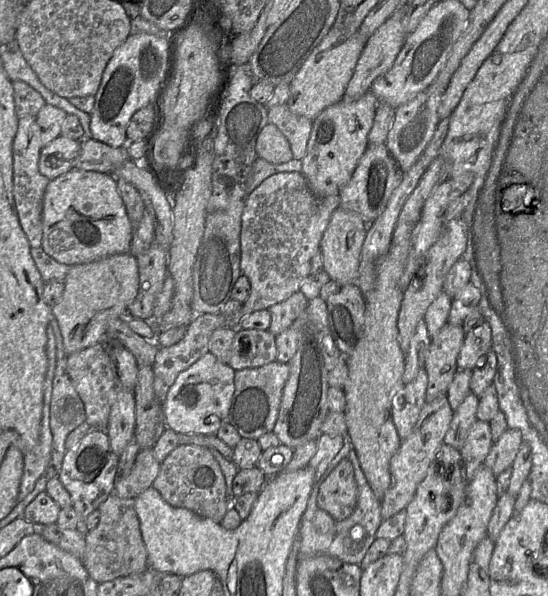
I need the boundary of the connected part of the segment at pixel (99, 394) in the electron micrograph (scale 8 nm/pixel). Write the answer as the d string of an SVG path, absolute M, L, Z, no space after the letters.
M94 344L67 357L67 372L85 408L85 422L94 429L106 430L111 406L117 393L109 355L101 344Z

